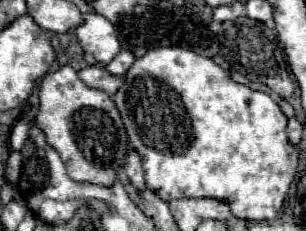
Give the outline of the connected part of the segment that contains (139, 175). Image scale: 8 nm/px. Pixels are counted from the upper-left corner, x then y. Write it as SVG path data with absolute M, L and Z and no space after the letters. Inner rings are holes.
M129 150L127 158L125 158L125 172L129 176L129 182L141 192L145 190L145 182L143 182L143 168L141 168L141 158L135 150Z

